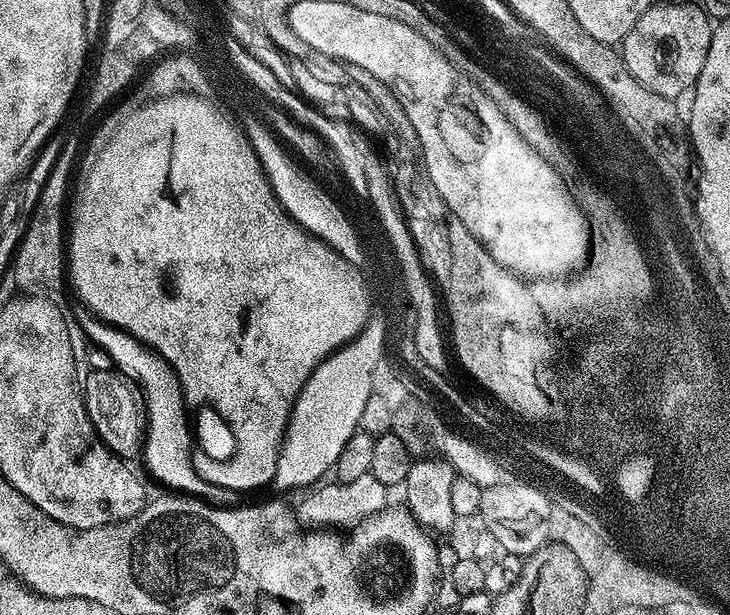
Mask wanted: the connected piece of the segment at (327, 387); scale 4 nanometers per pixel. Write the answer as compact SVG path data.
M376 318L367 324L368 328L359 329L356 336L329 355L304 383L289 416L275 466L274 482L280 484L282 489L315 485L318 482L316 480L337 465L346 444L359 429L364 406L374 393L369 374L378 359L382 343L382 322Z

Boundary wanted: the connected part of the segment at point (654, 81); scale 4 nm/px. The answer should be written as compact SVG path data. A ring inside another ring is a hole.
M654 2L634 22L634 30L626 34L622 41L623 48L627 51L629 58L637 61L637 68L644 83L656 88L657 92L665 92L669 98L677 99L695 89L698 78L702 74L702 66L706 66L706 54L710 50L710 38L714 24L707 12L699 3L696 4L660 4Z

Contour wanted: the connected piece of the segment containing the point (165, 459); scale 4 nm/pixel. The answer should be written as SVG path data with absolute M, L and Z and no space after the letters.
M76 302L72 312L71 315L74 320L76 315L81 330L112 359L111 367L131 381L142 393L142 404L146 409L142 460L148 463L149 470L168 487L165 489L199 498L205 504L213 504L216 508L233 507L234 500L228 497L231 496L229 489L221 486L219 482L212 481L211 484L211 479L197 474L196 468L192 465L194 436L190 431L190 413L184 406L184 391L180 389L180 379L176 377L176 371L141 340L135 340L129 332L101 320L82 302Z

